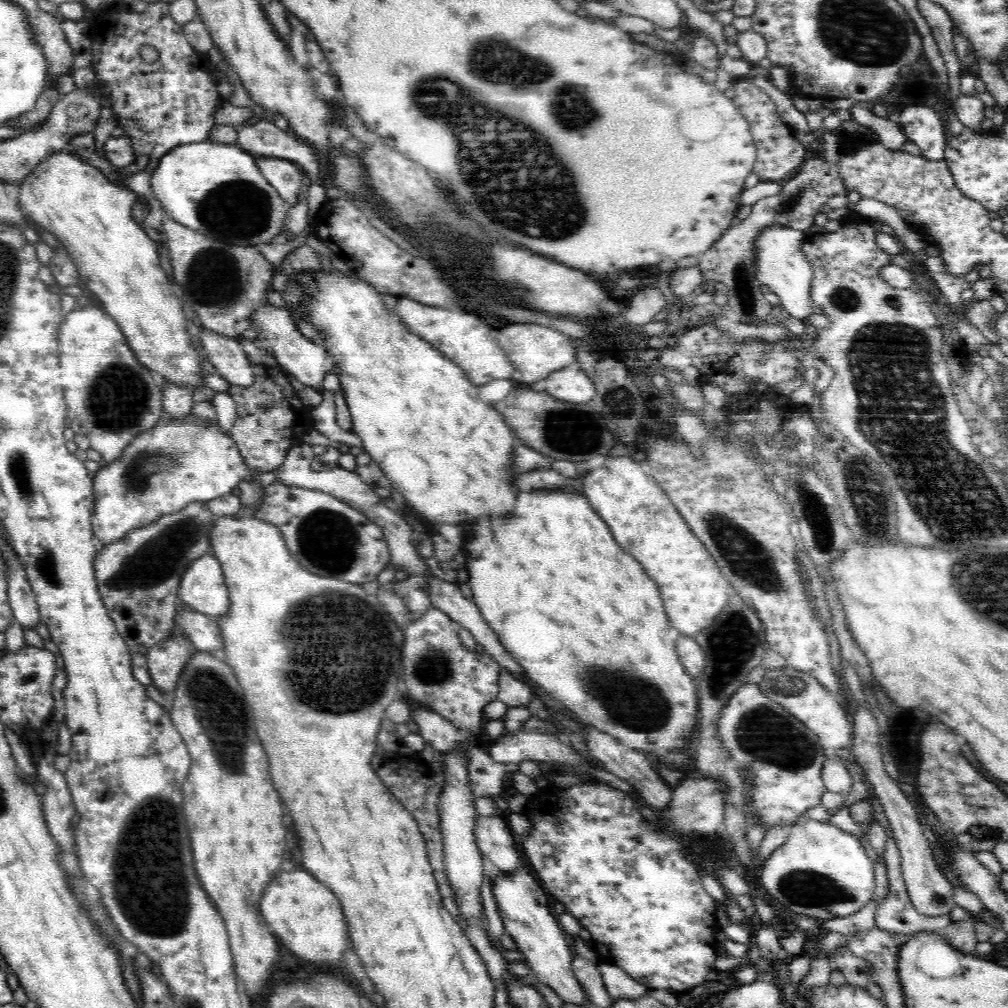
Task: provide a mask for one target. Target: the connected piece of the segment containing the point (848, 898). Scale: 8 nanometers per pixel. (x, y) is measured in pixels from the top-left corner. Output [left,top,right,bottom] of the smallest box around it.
[760,820,876,922]

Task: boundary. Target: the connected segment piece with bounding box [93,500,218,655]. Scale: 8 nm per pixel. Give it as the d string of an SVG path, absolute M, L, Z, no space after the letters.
M196 500L171 515L158 515L148 525L129 531L122 539L99 545L97 555L93 559L97 589L108 616L131 652L147 655L152 646L169 638L178 615L176 601L179 598L182 575L192 562L211 550L211 530L214 529L216 520L218 515L206 509L206 502Z

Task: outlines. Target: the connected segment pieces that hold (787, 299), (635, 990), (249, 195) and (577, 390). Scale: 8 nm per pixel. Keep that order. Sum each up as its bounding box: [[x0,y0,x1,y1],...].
[[755,226,819,320],[597,963,649,1000],[150,140,292,246],[532,362,596,402]]

